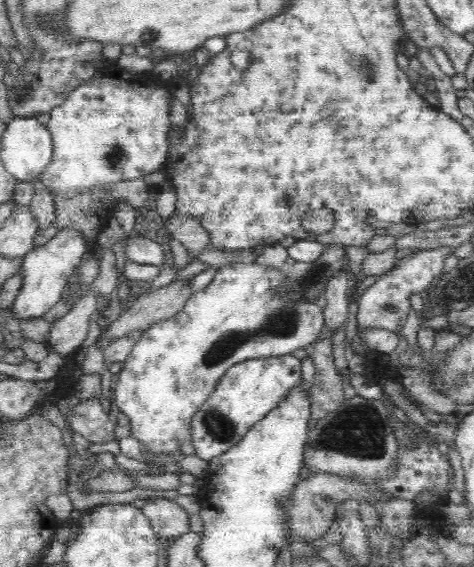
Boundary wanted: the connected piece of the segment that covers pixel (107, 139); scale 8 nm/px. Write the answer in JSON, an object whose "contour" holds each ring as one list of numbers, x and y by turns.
{"contour":[[117,64,114,67,105,67,97,70,96,74,84,84,81,84,76,90,73,90,67,99,61,106,52,111,51,120,47,122,46,128,49,130,52,136,52,159,51,162,44,168,38,180,47,187,47,192,53,195,53,198,57,195,63,197,75,197,77,194,89,190,93,185,105,185,110,186,122,181,129,181,135,178,143,177,145,174,151,174,151,172,157,172,162,170,166,160,169,158,170,143,169,135,171,130,171,118,169,117,169,106,173,100,179,100,179,92,175,92,177,84,173,80,161,80,159,76,153,75,153,72,128,72,119,68]]}

